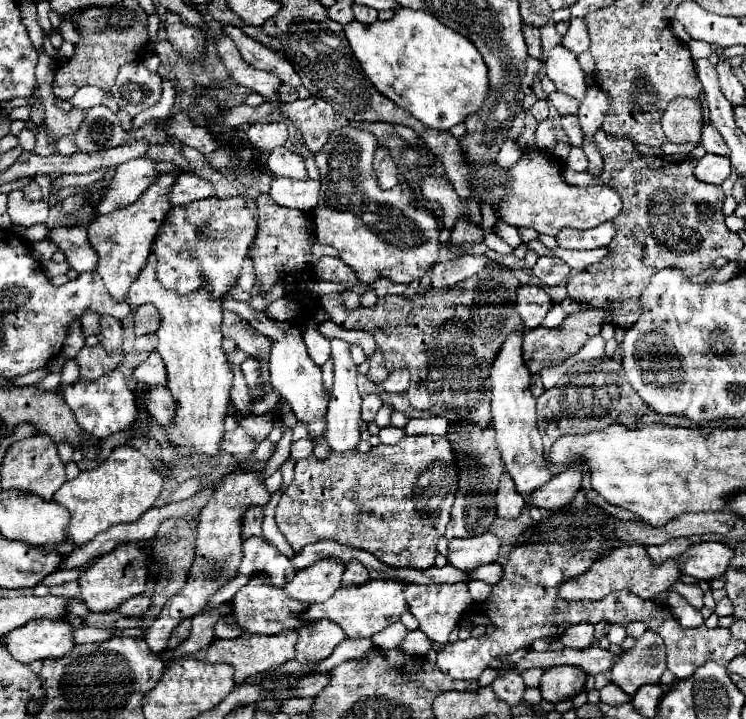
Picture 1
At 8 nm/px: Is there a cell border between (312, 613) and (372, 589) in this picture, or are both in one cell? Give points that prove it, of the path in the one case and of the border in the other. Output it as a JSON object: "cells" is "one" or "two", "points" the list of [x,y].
{"cells":"one","points":[[342,600]]}

